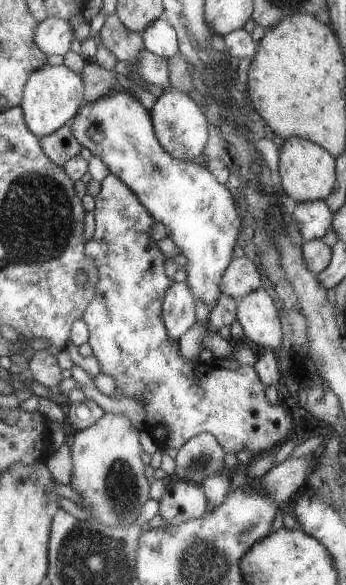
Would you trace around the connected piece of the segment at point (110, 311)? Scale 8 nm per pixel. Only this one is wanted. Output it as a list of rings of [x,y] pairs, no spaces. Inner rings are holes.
[[[109,172],[101,181],[100,189],[97,195],[94,197],[94,232],[92,233],[91,239],[85,243],[85,255],[88,255],[89,259],[96,265],[96,272],[98,273],[98,280],[94,287],[94,298],[91,299],[89,305],[86,307],[85,313],[82,315],[82,319],[85,322],[88,331],[87,342],[92,349],[92,355],[97,360],[100,366],[100,372],[112,377],[115,388],[122,393],[126,393],[127,398],[133,398],[137,400],[143,407],[146,413],[145,421],[147,425],[146,431],[149,433],[152,441],[160,447],[161,450],[165,449],[179,449],[189,438],[193,438],[199,432],[210,433],[216,440],[217,443],[222,447],[224,452],[233,453],[234,455],[241,450],[247,449],[252,453],[252,458],[257,457],[254,453],[263,453],[271,447],[277,445],[277,441],[281,441],[285,437],[285,433],[291,429],[293,425],[293,417],[285,411],[285,405],[277,405],[275,402],[271,405],[264,394],[265,384],[258,378],[256,371],[252,366],[239,366],[237,369],[225,369],[215,366],[213,364],[205,364],[197,360],[185,359],[178,350],[178,341],[173,339],[171,335],[167,333],[166,326],[162,320],[162,299],[165,297],[165,293],[169,287],[171,287],[173,281],[167,279],[167,275],[163,273],[163,263],[165,263],[164,253],[161,253],[157,249],[157,243],[149,239],[149,227],[153,225],[153,218],[147,208],[139,203],[139,200],[135,197],[134,192],[130,190],[116,176]]]

